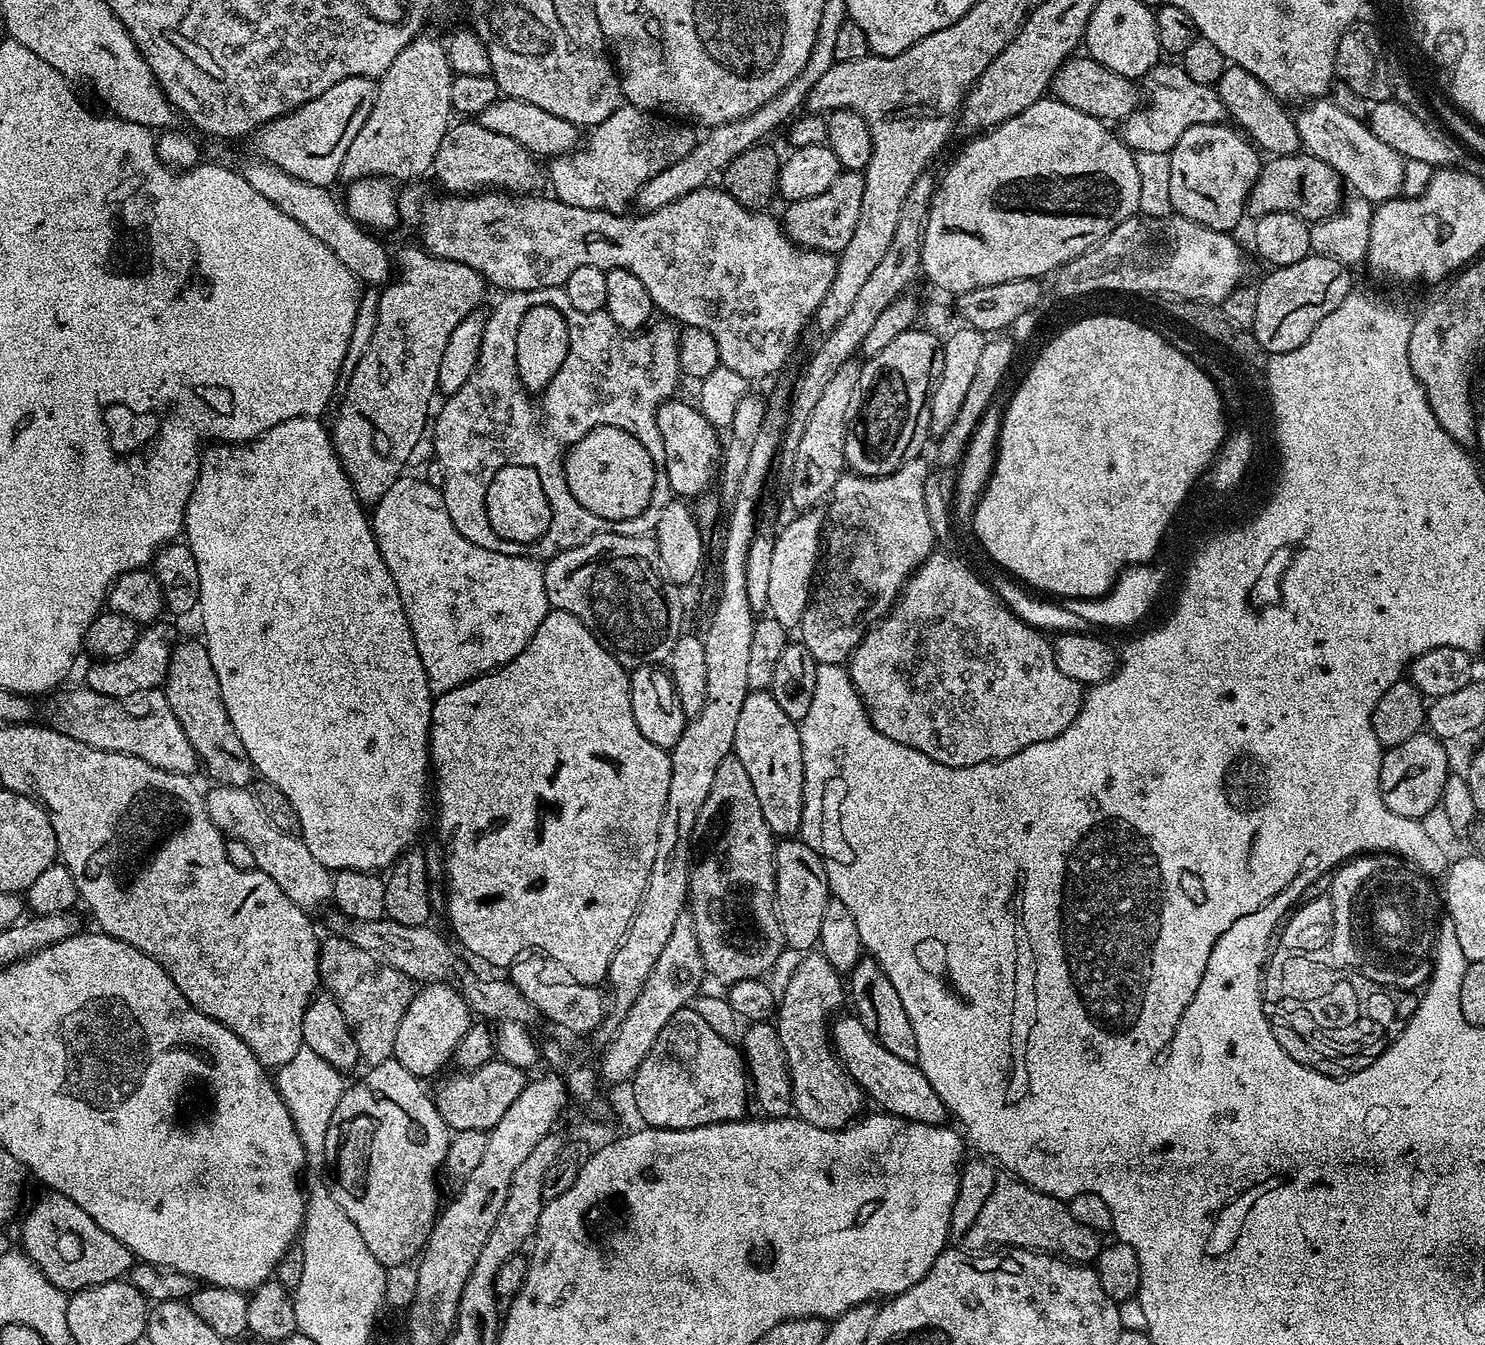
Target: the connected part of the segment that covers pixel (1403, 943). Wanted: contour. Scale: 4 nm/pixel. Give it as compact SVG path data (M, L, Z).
M1361 854L1335 869L1330 892L1333 904L1331 963L1385 988L1416 990L1429 977L1420 972L1426 949L1422 940L1398 938L1398 914L1404 914L1404 908L1400 896L1392 896L1392 870L1397 867L1395 855Z

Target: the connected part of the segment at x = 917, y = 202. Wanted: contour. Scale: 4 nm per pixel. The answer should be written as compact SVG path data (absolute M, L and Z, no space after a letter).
M928 174L920 175L919 178L914 182L914 184L910 187L910 192L906 196L906 200L904 204L902 204L902 210L898 217L898 226L895 227L894 231L894 238L890 241L890 246L887 247L886 254L883 255L881 261L879 261L878 266L875 267L873 271L870 273L870 278L866 279L866 282L863 283L862 290L859 291L857 298L854 301L854 306L850 308L848 311L846 318L843 318L842 322L839 322L830 332L823 333L822 341L820 345L817 346L816 350L813 352L812 357L808 360L808 365L804 368L804 373L800 376L800 381L796 384L796 392L794 388L794 395L791 397L790 400L790 407L788 409L788 421L787 421L787 427L784 430L784 437L783 437L783 443L780 445L779 448L779 455L778 455L778 464L779 467L784 467L784 470L791 470L794 466L794 458L796 457L796 451L798 450L798 441L802 438L802 433L806 431L806 422L810 422L810 414L812 411L814 411L814 405L818 403L818 398L822 398L823 392L826 390L826 385L830 383L831 379L834 378L834 374L838 372L838 366L842 366L846 363L847 360L853 359L853 356L859 351L860 347L862 346L862 342L866 338L866 334L870 334L870 330L874 330L874 322L878 322L878 318L880 315L885 312L888 307L891 306L892 303L894 303L895 300L900 299L901 296L905 295L909 291L908 288L912 284L912 279L915 278L915 276L919 277L921 275L922 269L920 266L920 259L922 258L922 242L924 241L923 235L924 235L924 227L926 226L926 222L928 221L928 211L930 210L930 202L932 201L932 195L936 192L936 186L937 181L935 179L931 180Z

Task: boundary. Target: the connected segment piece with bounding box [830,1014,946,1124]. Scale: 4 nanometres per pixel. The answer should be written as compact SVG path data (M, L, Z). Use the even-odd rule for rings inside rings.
M855 1014L839 1015L832 1024L831 1042L833 1048L836 1049L836 1057L840 1059L844 1069L854 1078L854 1082L859 1084L865 1097L869 1101L876 1103L877 1109L892 1113L893 1116L901 1116L903 1120L910 1122L922 1122L923 1124L944 1124L946 1118L946 1109L943 1102L938 1098L938 1094L934 1094L934 1086L930 1086L930 1082L926 1082L926 1074L922 1074L919 1064L911 1064L902 1058L897 1058L895 1054L890 1054L890 1050L886 1050L886 1046L882 1046L882 1042L878 1042L874 1038L874 1034L870 1034L870 1030L866 1030L866 1026L860 1021L860 1017Z

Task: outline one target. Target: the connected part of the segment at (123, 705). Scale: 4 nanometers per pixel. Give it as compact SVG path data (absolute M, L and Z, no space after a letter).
M86 686L64 691L55 693L51 723L70 738L107 752L142 758L142 762L150 762L150 766L158 766L158 770L183 776L195 773L198 768L196 751L182 730L182 722L174 718L174 710L170 710L170 702L166 702L163 691L151 688L130 694L125 700L98 694Z

